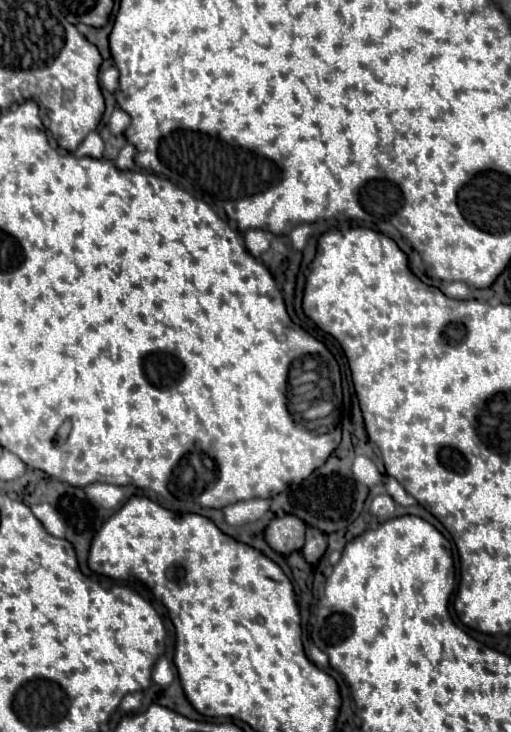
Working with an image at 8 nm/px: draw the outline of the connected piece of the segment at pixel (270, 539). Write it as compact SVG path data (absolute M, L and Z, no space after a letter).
M283 515L283 517L275 517L269 523L269 527L265 529L265 539L277 553L289 555L293 551L301 551L305 543L305 529L307 525L303 525L299 517Z

